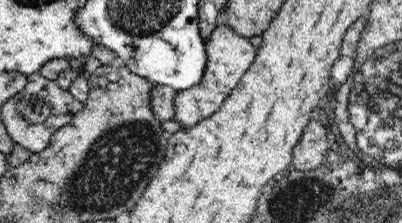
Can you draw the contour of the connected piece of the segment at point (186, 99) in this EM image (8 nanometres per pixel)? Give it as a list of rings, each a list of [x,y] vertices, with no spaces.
[[[217,25],[211,32],[211,36],[204,40],[204,48],[208,57],[206,72],[198,86],[188,90],[181,90],[175,94],[173,105],[175,105],[175,121],[182,125],[182,128],[189,128],[209,118],[219,110],[221,104],[229,92],[233,91],[245,75],[245,72],[253,65],[258,54],[247,37],[243,37],[229,25]]]

